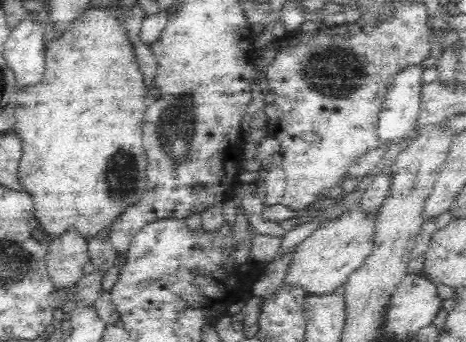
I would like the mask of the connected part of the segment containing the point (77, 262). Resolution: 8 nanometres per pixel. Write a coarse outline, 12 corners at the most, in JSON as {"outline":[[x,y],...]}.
{"outline":[[69,231],[47,249],[55,290],[84,276],[88,244]]}

